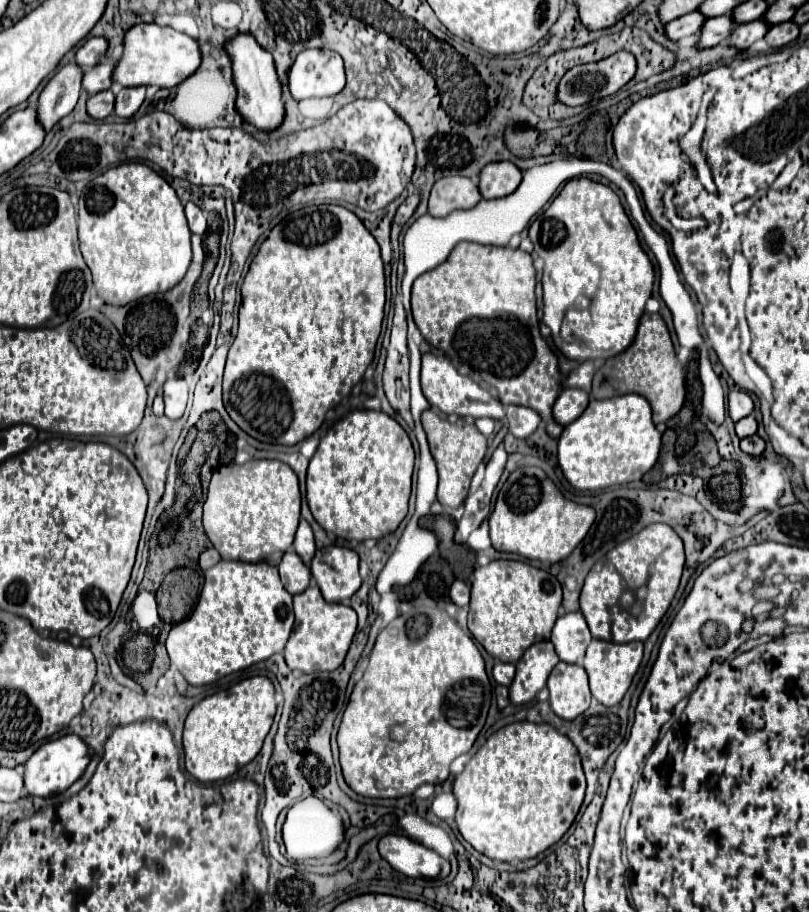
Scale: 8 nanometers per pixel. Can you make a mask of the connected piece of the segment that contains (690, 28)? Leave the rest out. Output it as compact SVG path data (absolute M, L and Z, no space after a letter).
M693 11L693 13L683 15L681 19L675 19L673 23L665 25L665 29L667 29L669 39L679 41L679 39L683 39L687 35L693 35L693 33L701 31L703 23L705 23L705 15L701 11Z

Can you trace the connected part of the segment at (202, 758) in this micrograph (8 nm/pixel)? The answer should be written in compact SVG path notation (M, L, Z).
M249 677L225 691L205 697L189 711L185 721L185 769L201 783L231 777L261 751L263 739L267 737L275 717L275 709L275 691L267 677Z

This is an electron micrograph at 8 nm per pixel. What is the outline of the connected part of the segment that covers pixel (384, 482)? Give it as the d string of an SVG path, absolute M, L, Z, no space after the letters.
M353 411L321 439L307 471L307 503L317 523L341 539L381 539L393 533L407 515L415 453L405 429L383 411Z

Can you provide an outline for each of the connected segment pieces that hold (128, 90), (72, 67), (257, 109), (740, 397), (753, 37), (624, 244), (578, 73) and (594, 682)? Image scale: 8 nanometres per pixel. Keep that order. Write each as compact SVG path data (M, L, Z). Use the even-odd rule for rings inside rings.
M123 87L117 93L117 101L115 101L115 113L117 117L129 119L133 117L133 113L141 107L145 99L145 87Z
M75 61L61 67L59 73L49 79L45 89L41 91L37 107L39 121L45 131L49 131L59 119L73 111L81 93L81 79L83 69Z
M251 35L233 37L227 43L227 51L233 59L233 77L237 83L237 111L243 115L245 121L253 123L259 129L277 129L283 121L283 99L273 57L265 49L261 49Z
M731 391L729 393L729 415L733 421L739 421L753 413L753 399L745 391Z
M763 19L751 21L751 23L741 23L737 25L737 31L733 31L731 35L731 45L737 49L749 49L755 41L763 39L769 31L769 23Z
M579 177L569 181L549 209L529 227L535 253L545 261L543 269L543 323L551 329L557 349L575 361L609 359L633 343L645 303L651 297L655 269L641 249L637 231L627 217L617 193L603 183Z
M617 51L615 55L609 55L601 61L595 61L595 63L589 63L589 65L577 65L577 67L569 69L559 83L557 97L559 97L561 103L571 105L571 107L589 103L591 99L607 97L607 95L617 93L623 85L627 85L635 77L635 71L637 71L635 55L629 53L629 51Z
M593 639L585 653L585 671L589 675L589 685L593 697L603 705L617 705L621 703L623 695L627 693L633 675L637 673L643 659L643 643L631 641L631 643L607 643L601 639Z

